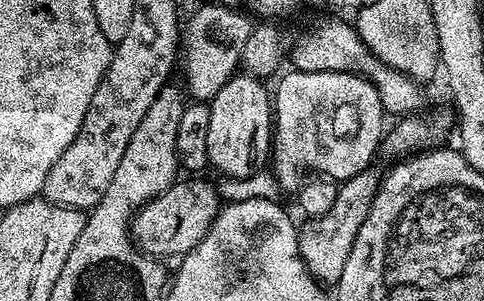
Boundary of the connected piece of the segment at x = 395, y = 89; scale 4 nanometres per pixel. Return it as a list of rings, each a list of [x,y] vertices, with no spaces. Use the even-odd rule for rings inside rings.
[[[322,20],[315,28],[310,28],[299,40],[293,41],[288,52],[288,60],[299,72],[356,72],[372,82],[374,89],[380,94],[383,113],[394,115],[394,118],[413,116],[421,113],[426,104],[426,92],[419,81],[408,74],[380,62],[368,50],[368,46],[360,38],[357,27],[353,23],[345,24],[342,20]]]

